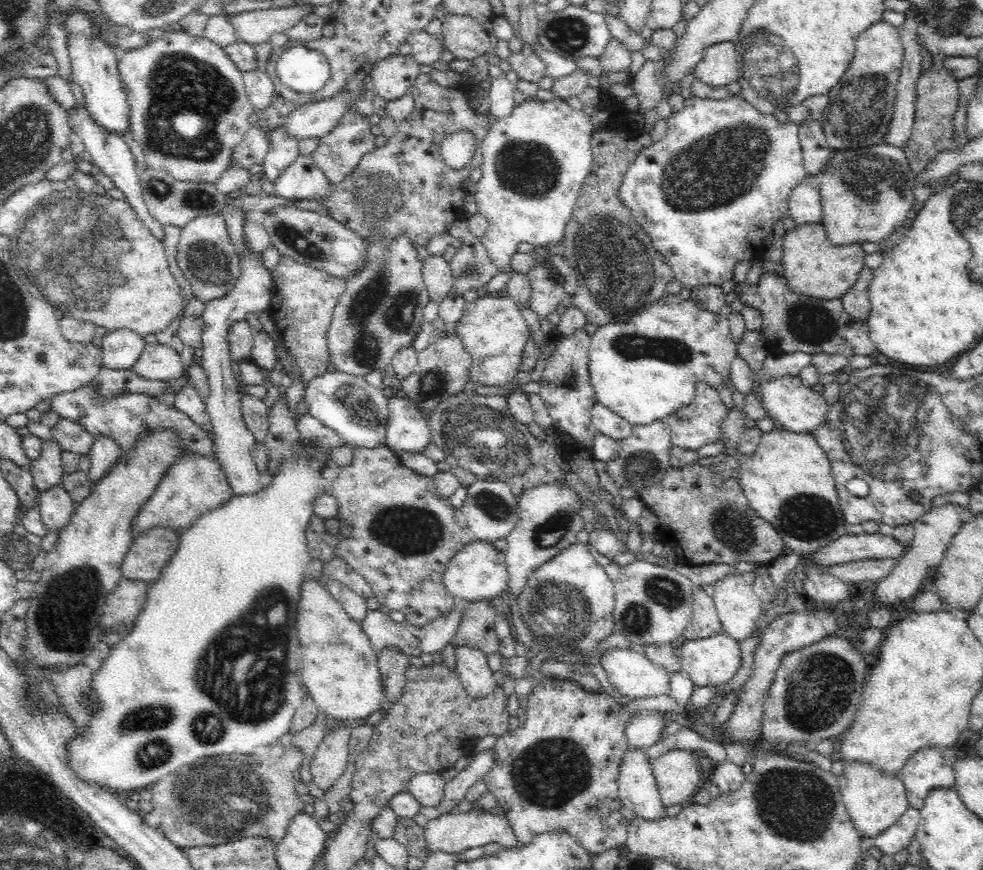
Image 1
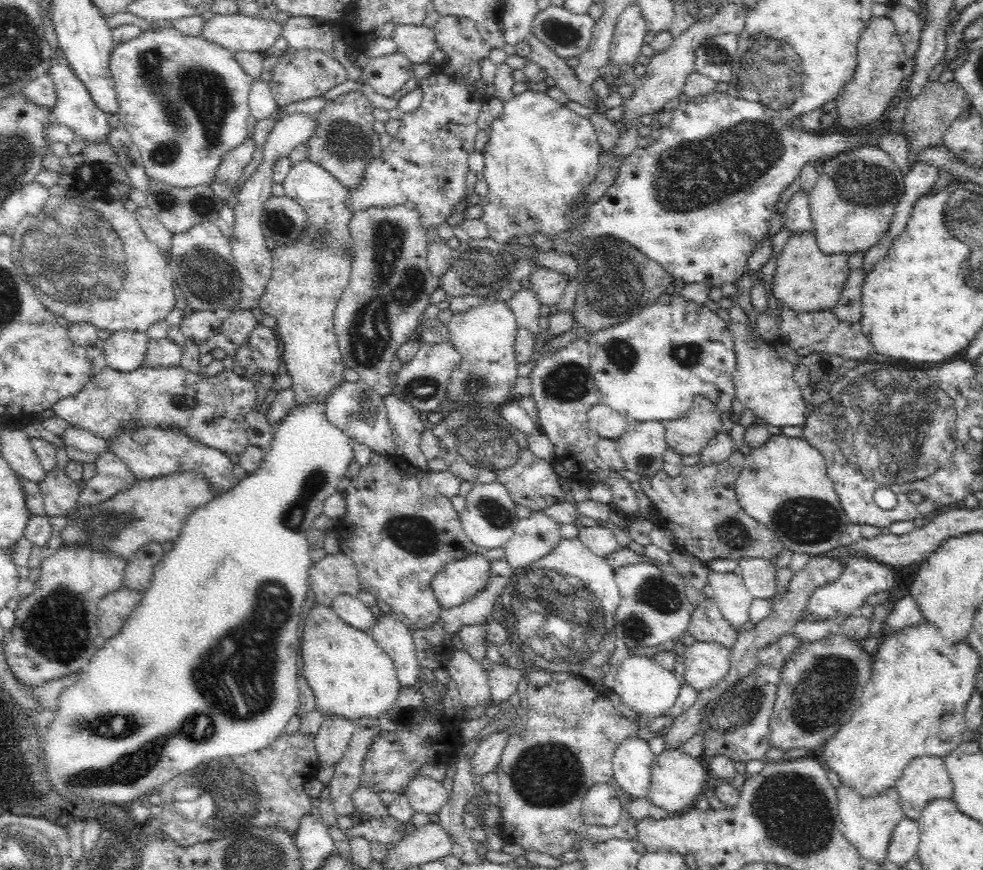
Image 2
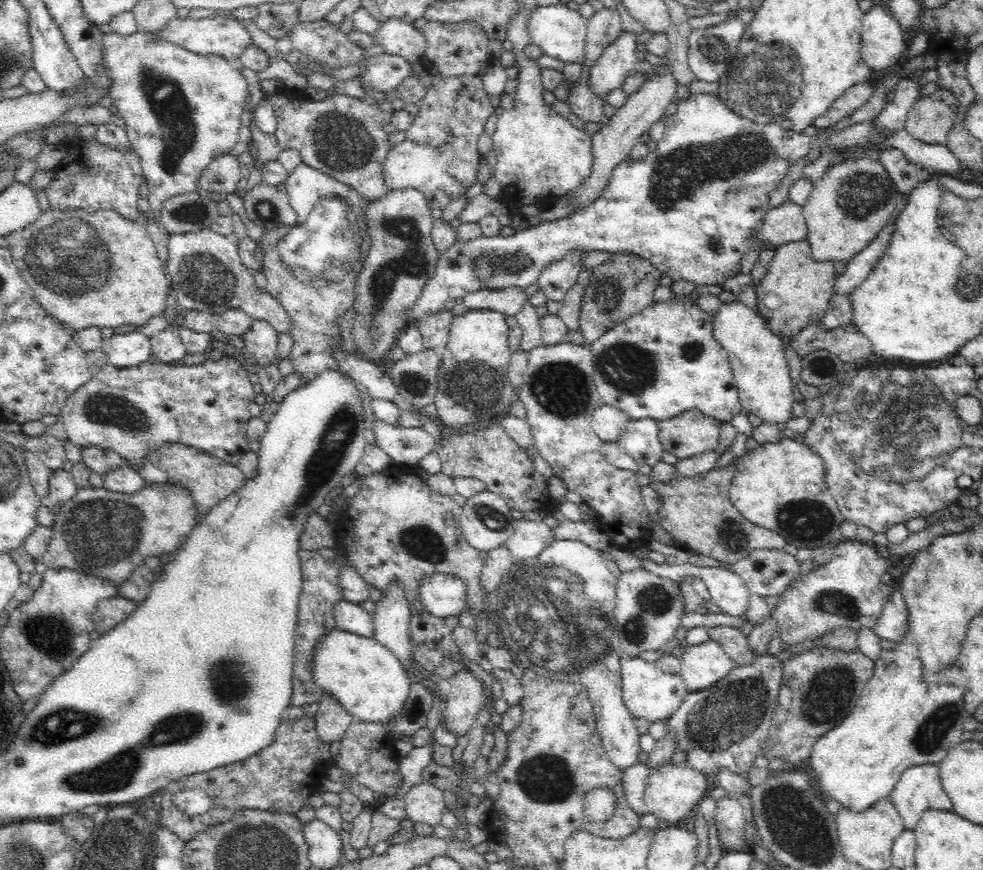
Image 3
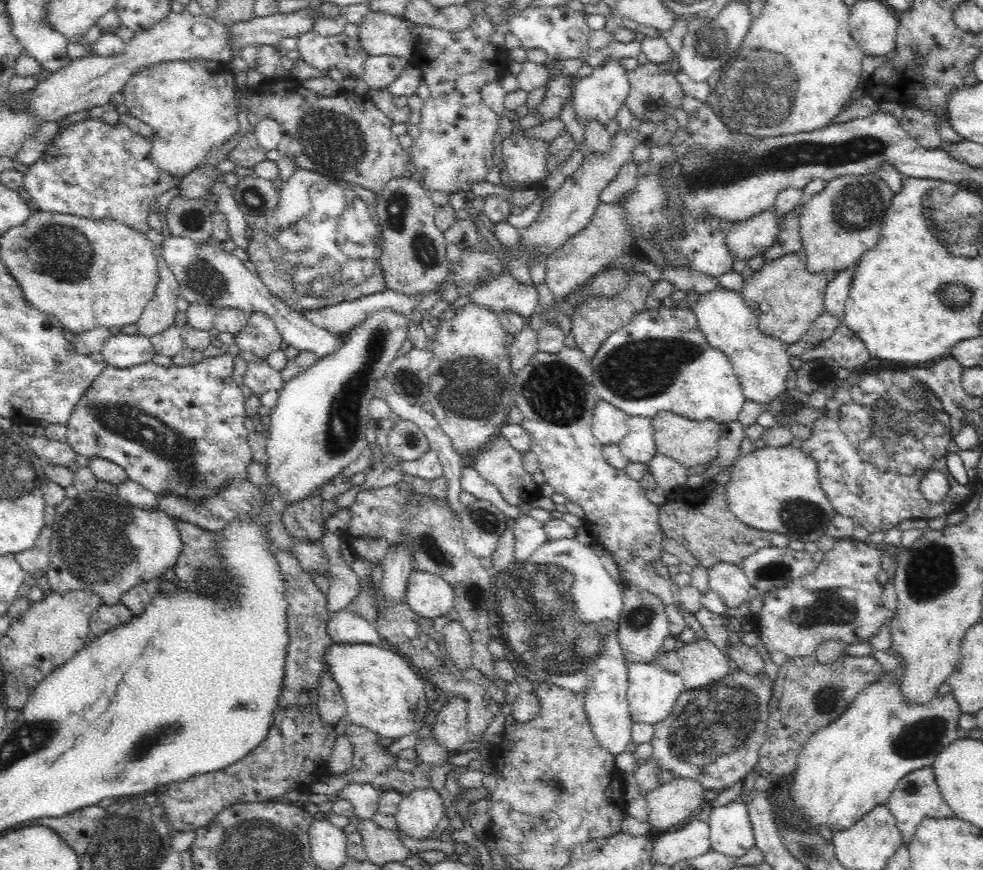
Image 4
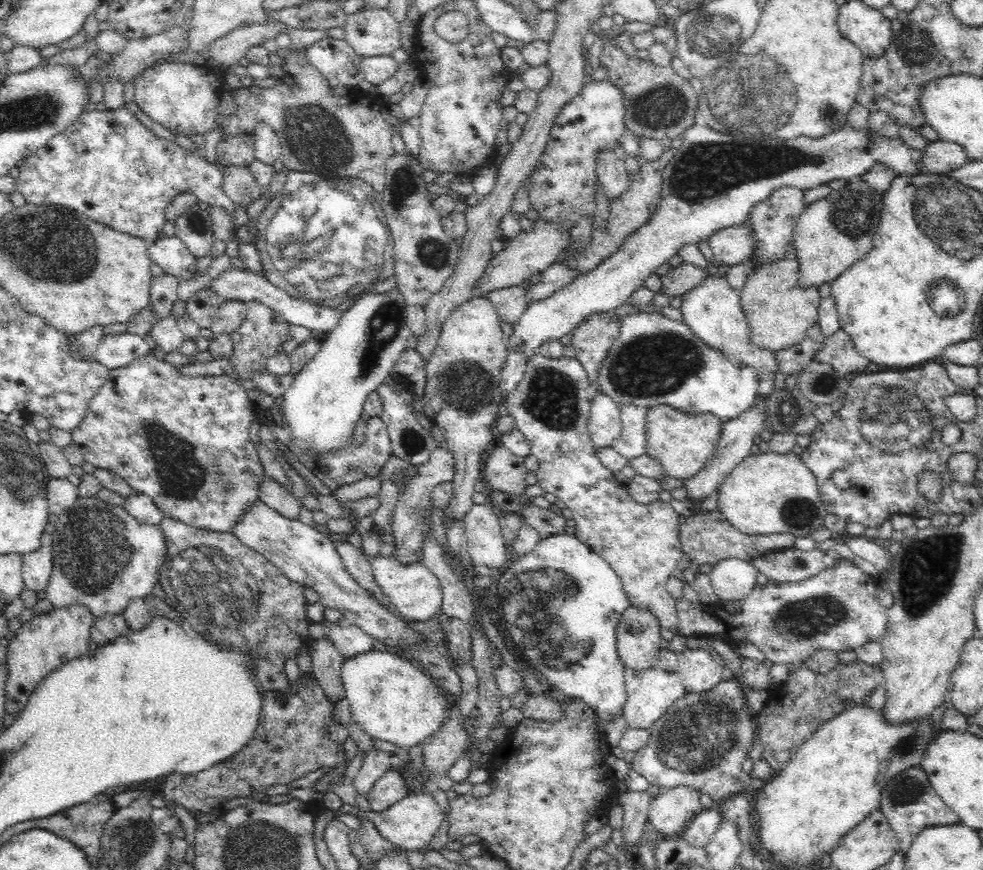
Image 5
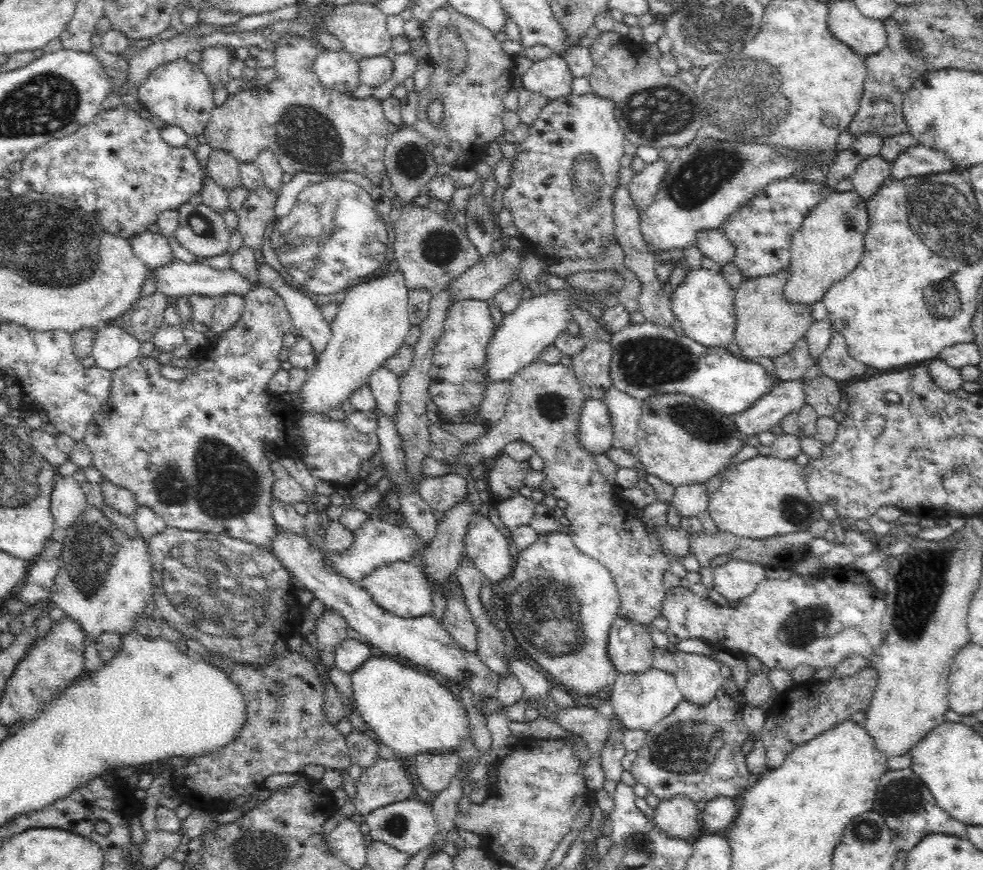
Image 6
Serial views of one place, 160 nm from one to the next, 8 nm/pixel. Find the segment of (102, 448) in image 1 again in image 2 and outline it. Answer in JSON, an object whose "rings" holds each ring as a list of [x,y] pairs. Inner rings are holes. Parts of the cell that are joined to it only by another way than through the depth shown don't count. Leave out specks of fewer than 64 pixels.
{"rings":[[[112,451],[102,453],[95,465],[96,476],[90,482],[84,482],[77,506],[88,506],[109,500],[114,494],[126,490],[137,482],[126,463]]]}

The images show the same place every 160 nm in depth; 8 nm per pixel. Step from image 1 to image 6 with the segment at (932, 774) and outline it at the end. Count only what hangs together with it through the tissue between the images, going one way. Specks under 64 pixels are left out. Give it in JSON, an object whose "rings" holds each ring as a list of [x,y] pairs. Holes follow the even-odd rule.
{"rings":[[[910,767],[888,771],[878,778],[872,811],[878,813],[892,830],[892,838],[900,851],[909,852],[930,834],[954,835],[967,838],[967,825],[952,819],[935,801],[928,787]]]}

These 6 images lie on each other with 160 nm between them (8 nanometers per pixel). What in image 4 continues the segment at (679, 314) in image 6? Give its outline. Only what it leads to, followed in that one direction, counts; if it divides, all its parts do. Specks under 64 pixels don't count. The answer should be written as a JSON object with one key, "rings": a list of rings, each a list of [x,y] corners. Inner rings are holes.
{"rings":[[[716,288],[698,296],[690,310],[696,315],[698,327],[709,346],[720,350],[730,360],[747,400],[758,402],[767,409],[773,398],[785,392],[785,382],[794,362],[790,360],[785,344],[776,338],[768,339],[758,330],[756,315],[746,305],[740,292]]]}

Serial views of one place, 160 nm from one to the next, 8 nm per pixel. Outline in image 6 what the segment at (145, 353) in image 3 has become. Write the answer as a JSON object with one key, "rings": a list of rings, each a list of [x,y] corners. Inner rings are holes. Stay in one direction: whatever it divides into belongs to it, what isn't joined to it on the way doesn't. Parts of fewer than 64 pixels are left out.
{"rings":[[[119,322],[102,325],[98,329],[95,329],[94,336],[91,357],[96,361],[95,367],[113,373],[130,364],[138,356],[141,356],[141,343],[134,336],[122,329]]]}

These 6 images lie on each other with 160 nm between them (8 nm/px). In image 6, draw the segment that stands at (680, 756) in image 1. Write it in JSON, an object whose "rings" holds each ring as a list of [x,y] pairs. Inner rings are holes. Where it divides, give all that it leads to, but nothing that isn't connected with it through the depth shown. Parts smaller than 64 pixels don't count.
{"rings":[[[676,795],[669,799],[662,799],[651,816],[655,826],[668,837],[692,843],[701,835],[698,826],[700,811],[695,802],[686,795]]]}

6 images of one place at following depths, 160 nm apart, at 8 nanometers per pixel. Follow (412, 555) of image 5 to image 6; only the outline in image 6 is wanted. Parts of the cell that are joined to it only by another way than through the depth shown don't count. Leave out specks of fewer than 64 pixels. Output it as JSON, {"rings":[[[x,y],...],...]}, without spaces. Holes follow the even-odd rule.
{"rings":[[[541,359],[531,362],[530,366],[516,373],[510,382],[510,401],[505,409],[504,417],[494,426],[487,428],[483,437],[478,437],[473,443],[461,445],[458,456],[455,458],[456,468],[466,464],[480,463],[481,460],[497,457],[503,448],[514,441],[524,441],[532,445],[535,453],[541,456],[546,463],[543,469],[546,478],[541,484],[544,495],[555,496],[568,502],[565,508],[565,517],[570,520],[568,528],[573,543],[590,558],[598,559],[609,571],[616,583],[616,591],[620,599],[617,617],[633,620],[641,626],[651,628],[652,622],[659,618],[664,602],[666,590],[662,584],[662,574],[671,568],[670,556],[686,556],[689,551],[690,534],[686,530],[678,528],[672,530],[670,526],[654,528],[648,524],[642,524],[636,510],[630,504],[624,504],[620,498],[614,496],[614,488],[604,479],[598,470],[595,455],[588,452],[576,436],[578,432],[578,420],[585,402],[577,375],[570,367],[562,364],[546,364]]]}

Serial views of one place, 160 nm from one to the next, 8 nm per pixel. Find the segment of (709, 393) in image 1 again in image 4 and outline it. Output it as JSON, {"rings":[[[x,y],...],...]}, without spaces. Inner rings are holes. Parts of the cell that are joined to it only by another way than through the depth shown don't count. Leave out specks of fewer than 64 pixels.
{"rings":[[[662,412],[651,419],[656,452],[669,456],[686,468],[708,465],[718,452],[717,442],[721,434],[721,424],[713,419],[695,422],[682,415]]]}

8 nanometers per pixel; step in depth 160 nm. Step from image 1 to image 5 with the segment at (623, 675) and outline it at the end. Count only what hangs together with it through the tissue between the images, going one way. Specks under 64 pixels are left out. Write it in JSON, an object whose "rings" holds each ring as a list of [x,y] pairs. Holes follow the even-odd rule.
{"rings":[[[657,666],[635,671],[624,670],[624,686],[626,687],[626,702],[622,704],[622,716],[630,728],[650,729],[680,697],[686,692],[680,677]]]}

